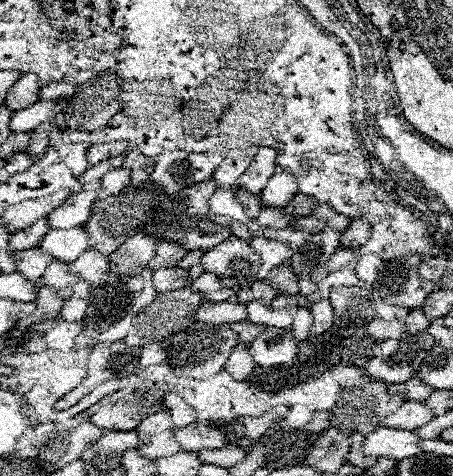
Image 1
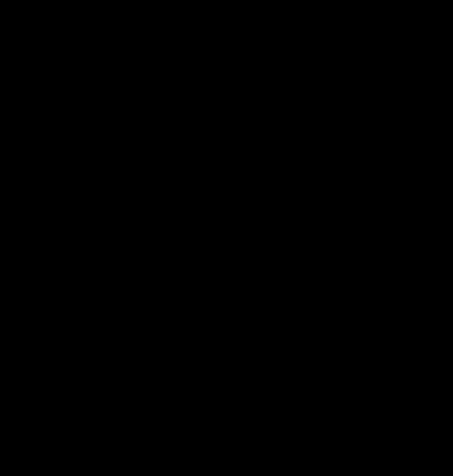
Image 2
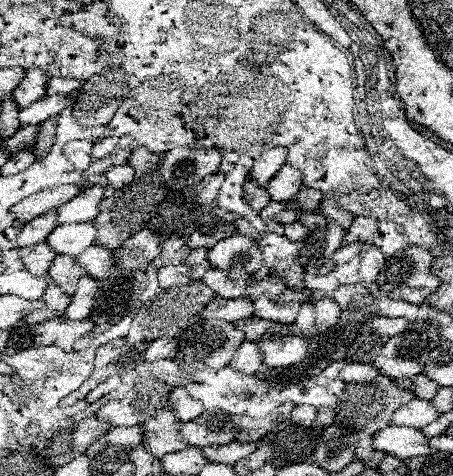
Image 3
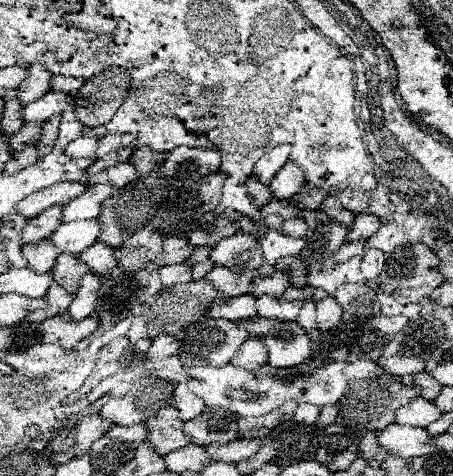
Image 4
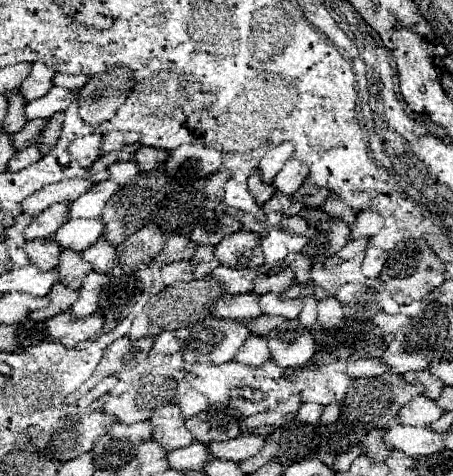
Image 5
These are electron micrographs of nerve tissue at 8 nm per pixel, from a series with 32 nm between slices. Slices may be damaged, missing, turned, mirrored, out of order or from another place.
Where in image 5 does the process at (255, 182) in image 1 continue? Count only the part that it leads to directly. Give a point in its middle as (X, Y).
(271, 165)

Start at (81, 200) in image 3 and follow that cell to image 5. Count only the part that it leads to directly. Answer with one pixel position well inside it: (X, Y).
(88, 207)

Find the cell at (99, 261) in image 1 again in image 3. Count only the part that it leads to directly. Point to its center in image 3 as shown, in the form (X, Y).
(98, 261)

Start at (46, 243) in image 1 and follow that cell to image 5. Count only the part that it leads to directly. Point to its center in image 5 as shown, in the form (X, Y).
(78, 235)

